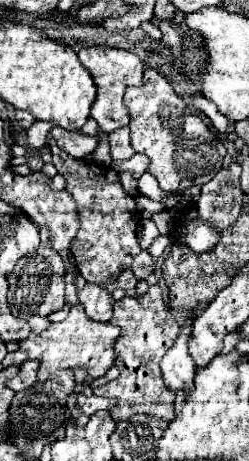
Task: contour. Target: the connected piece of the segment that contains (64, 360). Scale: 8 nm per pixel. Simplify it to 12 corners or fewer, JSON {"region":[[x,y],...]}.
{"region":[[81,304],[19,342],[39,360],[39,382],[81,366],[101,378],[121,328]]}

